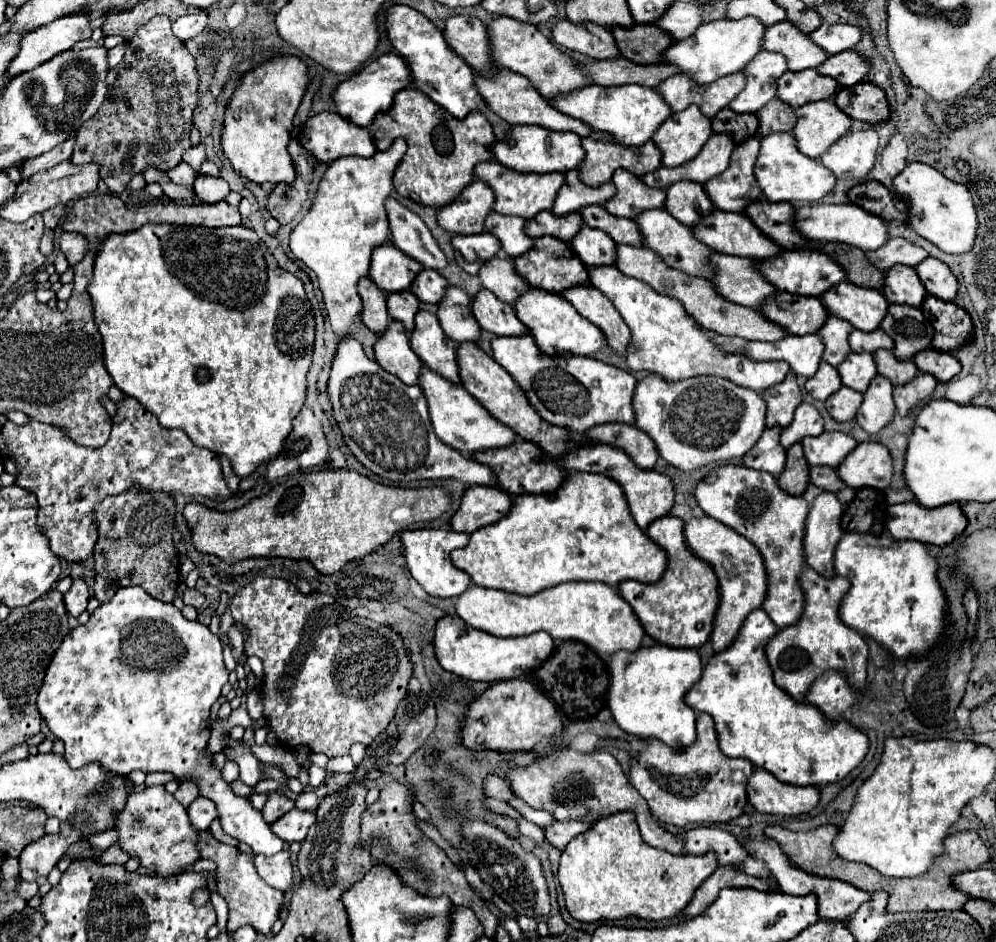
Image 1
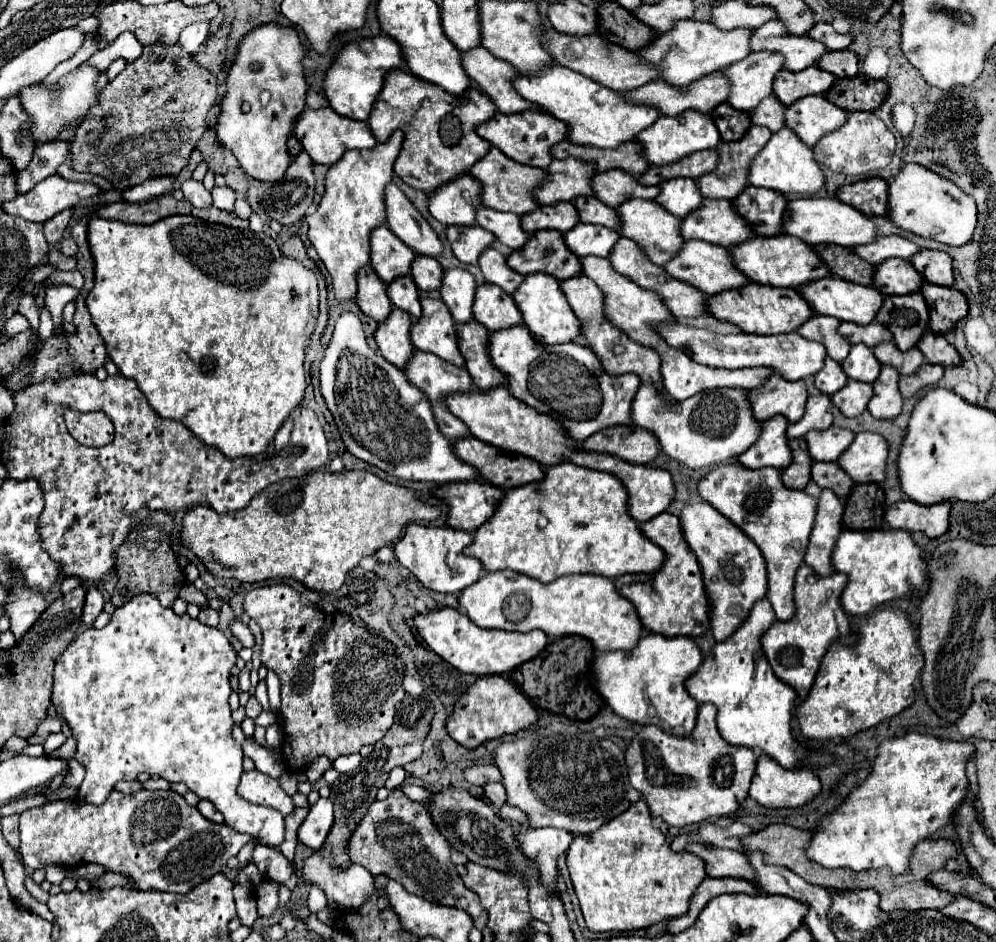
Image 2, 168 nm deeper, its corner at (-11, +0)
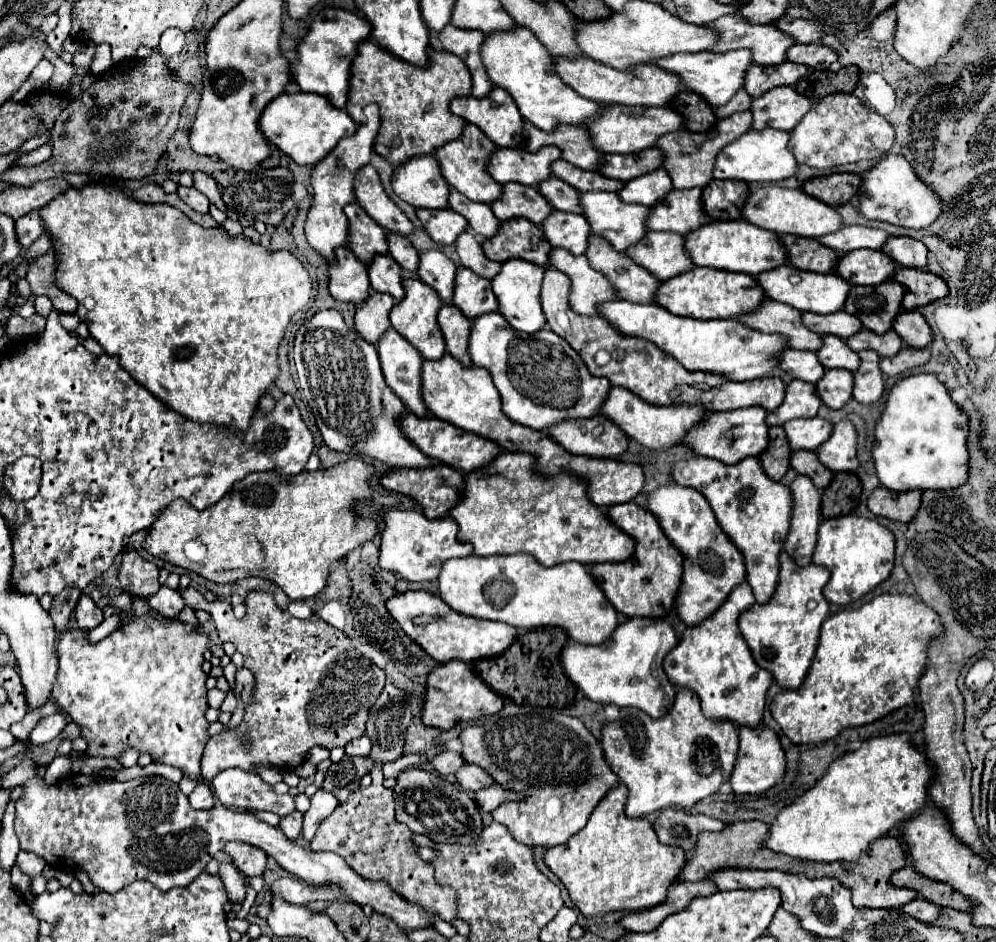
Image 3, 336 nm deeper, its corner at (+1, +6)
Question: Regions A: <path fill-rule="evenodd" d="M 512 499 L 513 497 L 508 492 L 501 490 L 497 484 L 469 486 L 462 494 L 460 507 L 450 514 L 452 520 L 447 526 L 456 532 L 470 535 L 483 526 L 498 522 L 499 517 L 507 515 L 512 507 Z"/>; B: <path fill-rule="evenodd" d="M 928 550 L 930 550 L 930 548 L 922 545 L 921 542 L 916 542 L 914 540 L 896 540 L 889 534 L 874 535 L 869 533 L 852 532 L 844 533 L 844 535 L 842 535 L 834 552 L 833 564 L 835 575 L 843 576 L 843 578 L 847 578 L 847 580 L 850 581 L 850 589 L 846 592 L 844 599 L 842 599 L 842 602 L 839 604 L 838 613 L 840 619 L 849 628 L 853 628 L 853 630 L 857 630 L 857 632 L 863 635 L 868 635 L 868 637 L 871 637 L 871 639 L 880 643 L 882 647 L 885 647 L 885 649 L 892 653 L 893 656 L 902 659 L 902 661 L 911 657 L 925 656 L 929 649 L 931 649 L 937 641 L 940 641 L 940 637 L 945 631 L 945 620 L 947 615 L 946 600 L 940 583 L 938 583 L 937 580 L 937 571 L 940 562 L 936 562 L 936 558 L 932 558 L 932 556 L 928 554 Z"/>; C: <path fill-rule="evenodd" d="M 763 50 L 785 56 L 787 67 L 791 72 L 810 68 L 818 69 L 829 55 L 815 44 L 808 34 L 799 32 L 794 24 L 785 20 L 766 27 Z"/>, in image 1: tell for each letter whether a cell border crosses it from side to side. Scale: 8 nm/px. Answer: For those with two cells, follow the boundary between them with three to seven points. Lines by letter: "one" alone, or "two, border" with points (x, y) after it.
A: one
B: one
C: one

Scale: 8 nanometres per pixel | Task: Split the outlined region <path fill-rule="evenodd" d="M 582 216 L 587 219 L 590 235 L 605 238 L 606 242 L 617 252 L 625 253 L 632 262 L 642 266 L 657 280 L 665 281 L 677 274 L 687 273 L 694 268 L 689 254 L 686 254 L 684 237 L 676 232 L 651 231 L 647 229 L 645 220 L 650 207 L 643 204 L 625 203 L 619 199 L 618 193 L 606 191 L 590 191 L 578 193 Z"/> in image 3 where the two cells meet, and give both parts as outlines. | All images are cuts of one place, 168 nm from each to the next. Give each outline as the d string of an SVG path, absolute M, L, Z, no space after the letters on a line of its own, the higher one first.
M606 191L579 192L578 200L582 208L582 216L587 219L590 227L590 235L605 238L617 252L626 252L630 246L642 240L644 233L648 231L645 220L650 207L643 204L625 203L619 199L618 193Z
M648 230L642 240L624 253L659 281L669 280L694 268L685 251L684 237L676 232Z

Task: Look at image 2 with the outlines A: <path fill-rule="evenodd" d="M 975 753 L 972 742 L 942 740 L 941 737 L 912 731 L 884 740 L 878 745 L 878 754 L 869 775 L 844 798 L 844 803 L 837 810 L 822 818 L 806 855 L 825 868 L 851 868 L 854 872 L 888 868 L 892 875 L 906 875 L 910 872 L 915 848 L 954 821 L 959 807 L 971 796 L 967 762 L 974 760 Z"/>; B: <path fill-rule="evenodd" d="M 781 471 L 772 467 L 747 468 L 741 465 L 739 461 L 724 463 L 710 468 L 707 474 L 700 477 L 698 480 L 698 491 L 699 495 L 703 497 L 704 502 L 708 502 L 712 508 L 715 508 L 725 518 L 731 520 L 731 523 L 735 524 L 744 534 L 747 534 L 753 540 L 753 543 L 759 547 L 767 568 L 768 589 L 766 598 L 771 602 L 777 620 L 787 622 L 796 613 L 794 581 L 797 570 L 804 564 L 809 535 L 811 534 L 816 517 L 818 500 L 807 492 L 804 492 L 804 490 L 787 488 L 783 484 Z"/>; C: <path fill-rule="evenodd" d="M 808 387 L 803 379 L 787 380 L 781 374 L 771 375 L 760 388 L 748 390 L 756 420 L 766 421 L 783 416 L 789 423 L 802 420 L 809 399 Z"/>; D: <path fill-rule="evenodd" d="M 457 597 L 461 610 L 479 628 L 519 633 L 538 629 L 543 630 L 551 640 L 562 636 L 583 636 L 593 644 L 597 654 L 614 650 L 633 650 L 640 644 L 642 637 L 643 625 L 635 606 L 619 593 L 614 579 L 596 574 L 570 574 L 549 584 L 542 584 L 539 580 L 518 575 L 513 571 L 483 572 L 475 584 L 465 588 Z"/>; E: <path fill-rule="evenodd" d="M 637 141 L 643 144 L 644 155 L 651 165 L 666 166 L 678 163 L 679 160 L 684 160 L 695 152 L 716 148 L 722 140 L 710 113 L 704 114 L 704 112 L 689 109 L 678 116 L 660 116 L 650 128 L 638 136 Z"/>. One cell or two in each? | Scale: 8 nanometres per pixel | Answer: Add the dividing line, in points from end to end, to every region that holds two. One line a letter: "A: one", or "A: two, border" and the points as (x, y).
A: one
B: one
C: one
D: one
E: one

